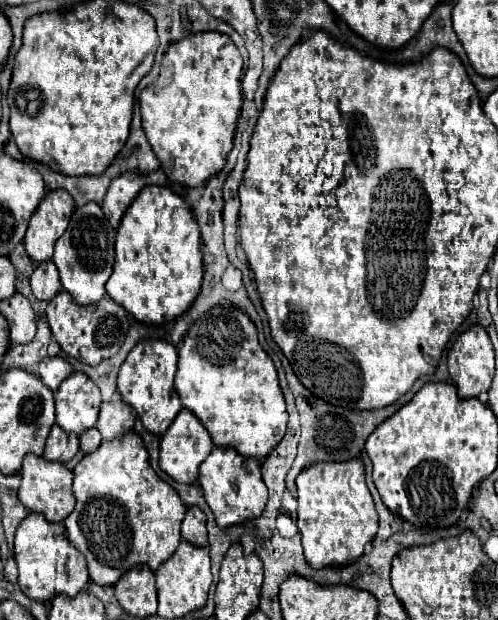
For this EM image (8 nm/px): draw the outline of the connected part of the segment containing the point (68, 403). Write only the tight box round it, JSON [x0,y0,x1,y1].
[56,372,100,434]

